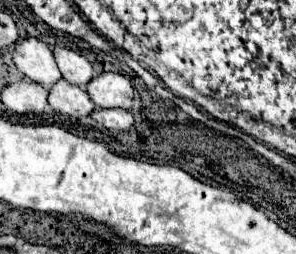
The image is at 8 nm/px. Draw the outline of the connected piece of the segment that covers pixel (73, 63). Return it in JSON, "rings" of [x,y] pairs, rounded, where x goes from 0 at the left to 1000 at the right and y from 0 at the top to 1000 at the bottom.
{"rings":[[[209,185],[182,193],[182,224],[189,224],[189,248],[203,264],[209,303],[230,327],[264,335],[264,343],[297,335],[297,319],[311,311],[311,256],[291,224],[264,217],[236,193],[209,193]]]}

